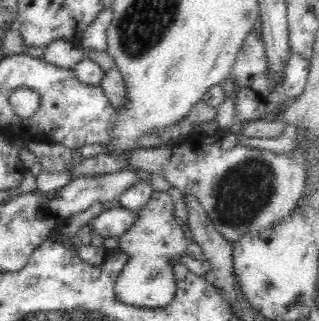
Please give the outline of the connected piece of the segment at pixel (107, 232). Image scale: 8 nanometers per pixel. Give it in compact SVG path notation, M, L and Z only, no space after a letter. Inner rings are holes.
M105 208L105 210L93 218L87 225L90 230L93 229L99 233L99 236L105 238L113 238L113 236L120 237L125 234L138 218L135 211L127 210L125 208Z

